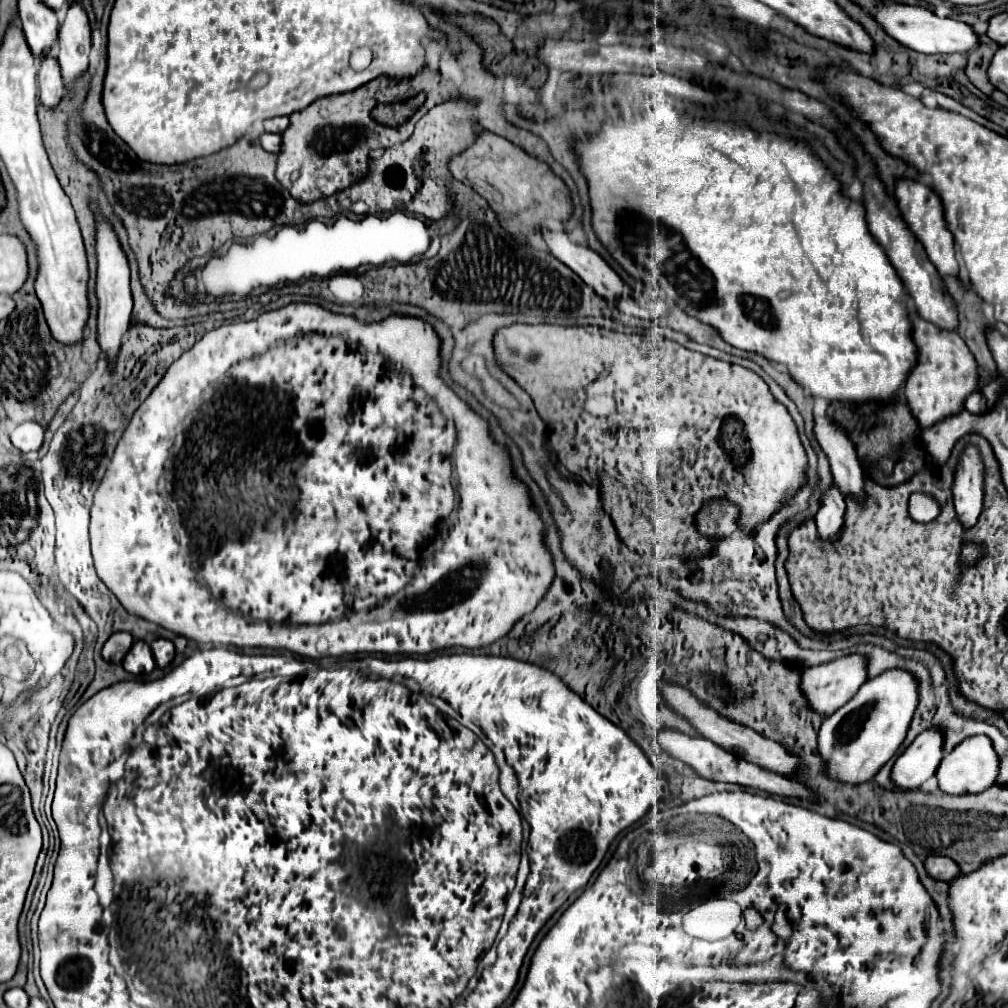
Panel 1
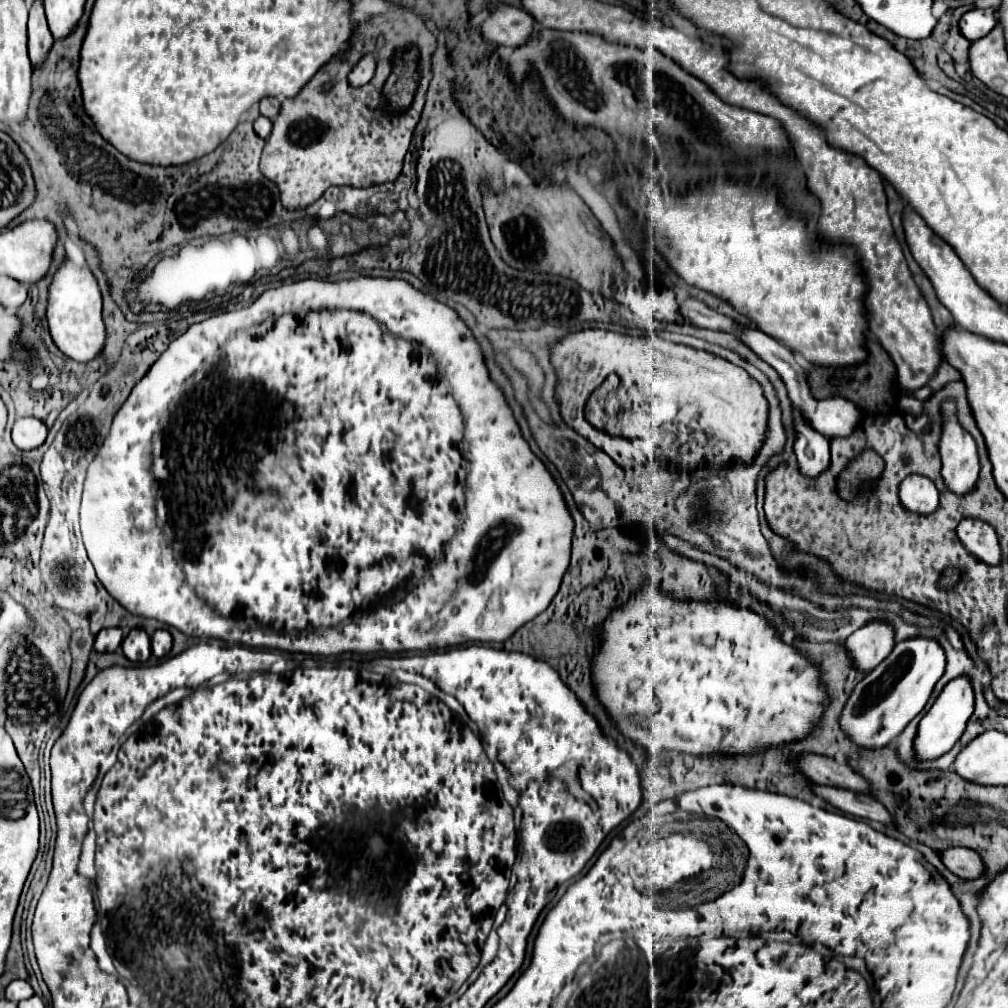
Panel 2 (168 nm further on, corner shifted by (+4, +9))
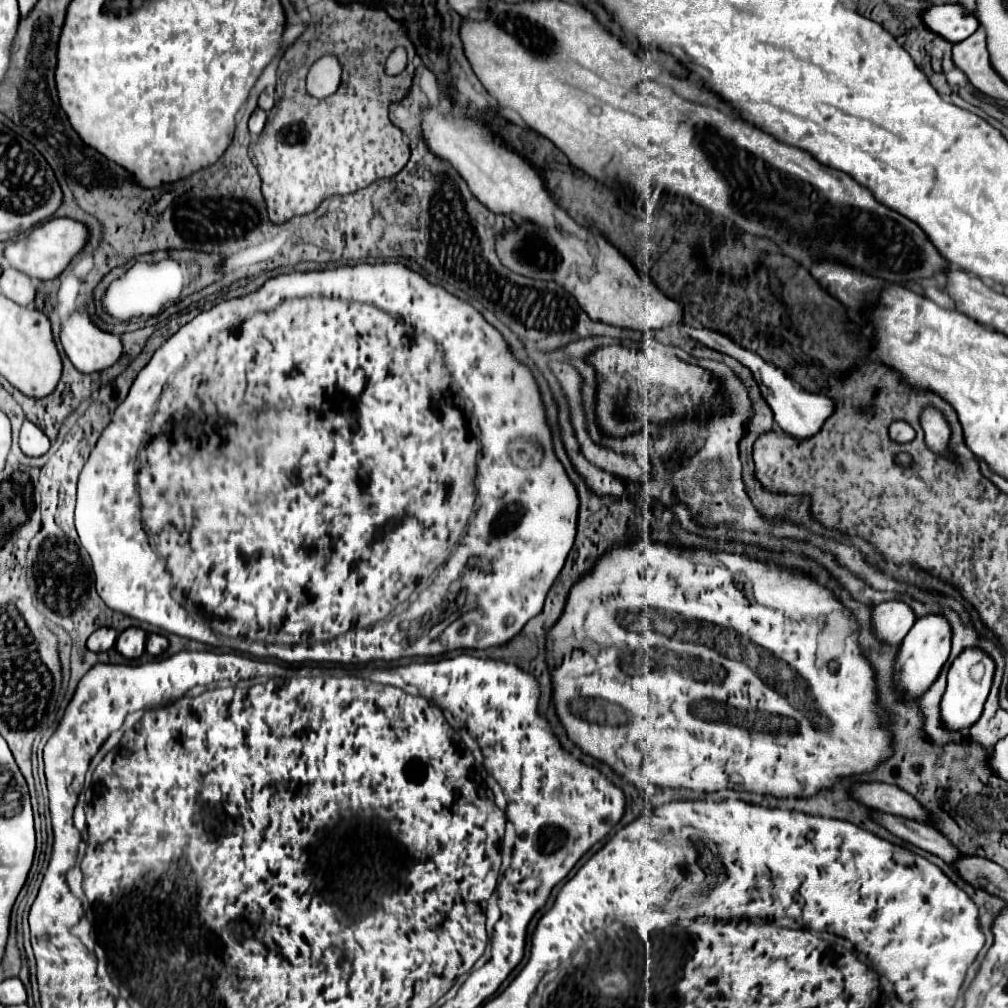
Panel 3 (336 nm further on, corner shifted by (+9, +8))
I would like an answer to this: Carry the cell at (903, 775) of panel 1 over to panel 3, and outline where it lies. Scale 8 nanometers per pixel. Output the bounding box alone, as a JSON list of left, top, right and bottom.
[939,649,995,731]

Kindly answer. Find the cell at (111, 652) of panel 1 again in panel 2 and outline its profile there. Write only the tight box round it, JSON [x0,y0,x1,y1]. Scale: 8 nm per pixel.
[94,628,122,652]

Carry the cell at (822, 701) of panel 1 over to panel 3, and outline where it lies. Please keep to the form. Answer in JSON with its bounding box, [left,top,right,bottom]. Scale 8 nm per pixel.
[871,601,915,645]

